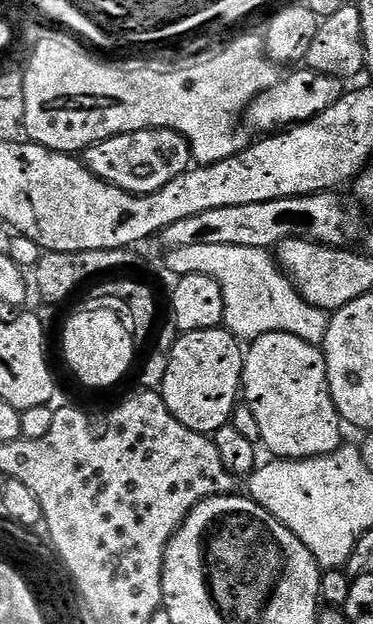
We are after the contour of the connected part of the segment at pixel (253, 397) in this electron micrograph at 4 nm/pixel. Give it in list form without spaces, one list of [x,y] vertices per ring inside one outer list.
[[[266,333],[254,338],[246,346],[241,397],[244,402],[247,400],[247,409],[251,412],[256,427],[259,428],[258,440],[261,445],[263,440],[263,445],[271,452],[272,458],[304,461],[310,457],[329,455],[344,444],[344,426],[341,424],[339,412],[329,391],[327,364],[323,358],[323,350],[318,345],[311,345],[305,339],[297,339],[297,335]]]

